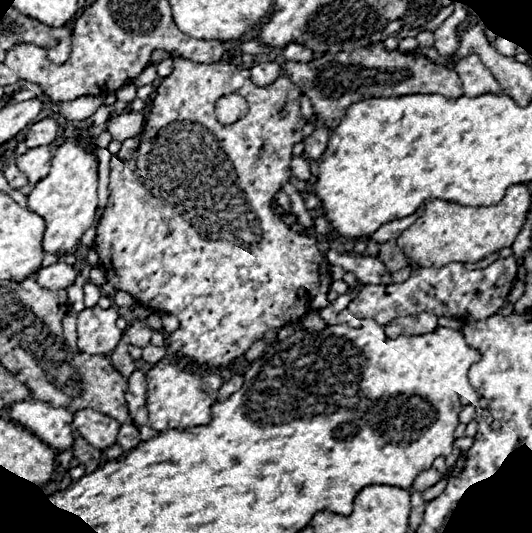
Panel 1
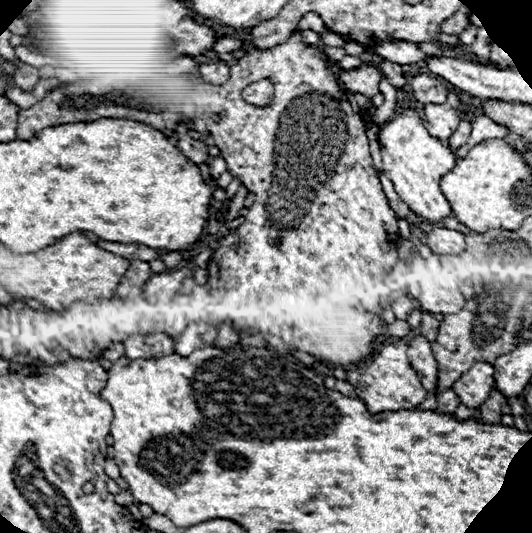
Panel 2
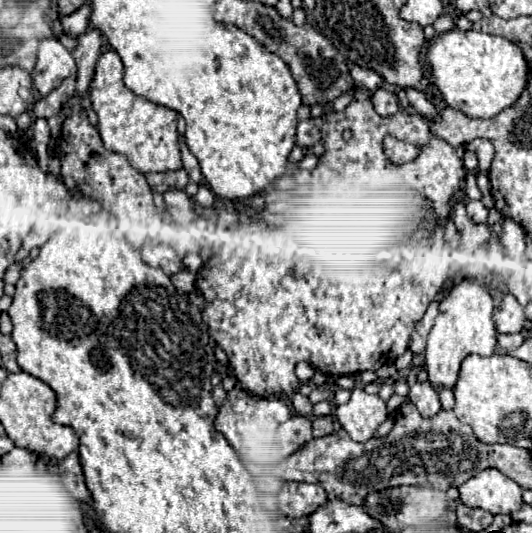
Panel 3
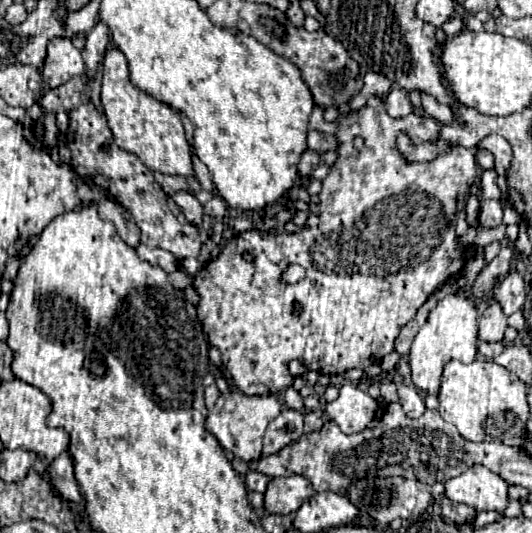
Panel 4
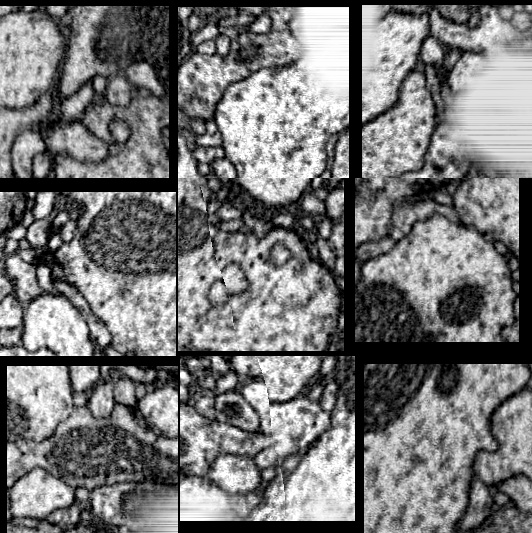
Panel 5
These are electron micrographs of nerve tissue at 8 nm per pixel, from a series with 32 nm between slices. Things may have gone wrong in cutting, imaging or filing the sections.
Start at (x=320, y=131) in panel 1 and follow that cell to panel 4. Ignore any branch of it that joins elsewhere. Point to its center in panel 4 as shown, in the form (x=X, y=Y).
(x=318, y=142)

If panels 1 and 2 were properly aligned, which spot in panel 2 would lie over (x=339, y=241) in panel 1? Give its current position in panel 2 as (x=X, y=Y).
(x=194, y=247)

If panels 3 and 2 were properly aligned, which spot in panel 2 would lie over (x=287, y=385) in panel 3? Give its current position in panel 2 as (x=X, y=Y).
(x=375, y=328)

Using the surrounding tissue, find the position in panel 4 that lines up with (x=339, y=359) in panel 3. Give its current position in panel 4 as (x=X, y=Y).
(x=330, y=358)

